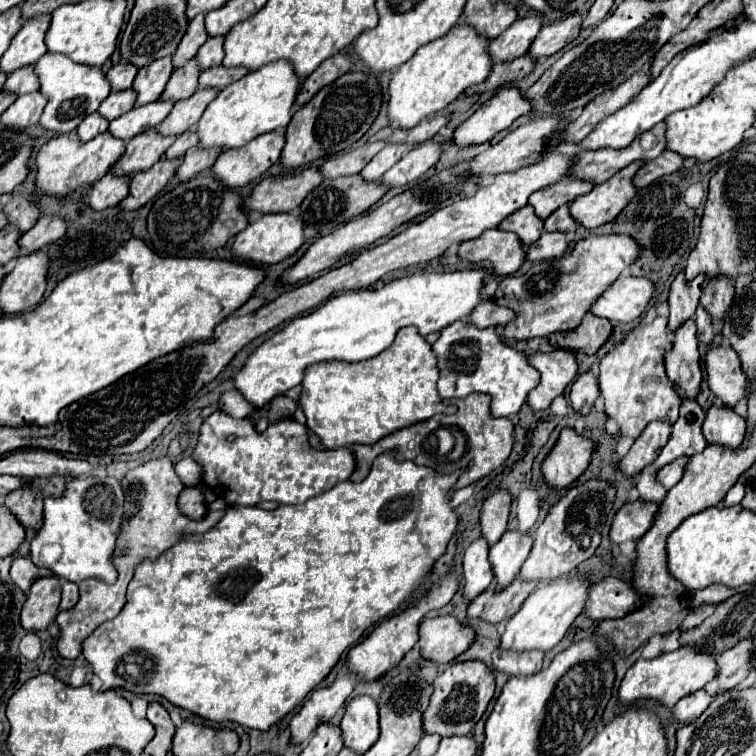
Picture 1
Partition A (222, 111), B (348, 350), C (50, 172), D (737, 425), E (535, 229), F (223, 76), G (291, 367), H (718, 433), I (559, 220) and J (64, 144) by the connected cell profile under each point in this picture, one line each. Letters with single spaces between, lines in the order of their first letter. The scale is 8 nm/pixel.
A
B G
C J
D H
E
F
I

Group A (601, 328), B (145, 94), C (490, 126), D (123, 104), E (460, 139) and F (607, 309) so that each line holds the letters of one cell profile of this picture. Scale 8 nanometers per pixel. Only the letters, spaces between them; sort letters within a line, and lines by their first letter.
A
B
C E
D
F

